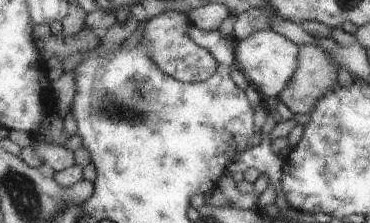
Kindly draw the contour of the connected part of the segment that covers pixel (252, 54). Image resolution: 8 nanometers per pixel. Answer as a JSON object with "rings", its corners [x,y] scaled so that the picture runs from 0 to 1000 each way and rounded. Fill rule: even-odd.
{"rings":[[[722,126],[692,139],[668,175],[643,184],[638,215],[643,300],[662,327],[673,368],[700,390],[719,444],[759,435],[805,314],[811,202],[792,193],[770,157]]]}

